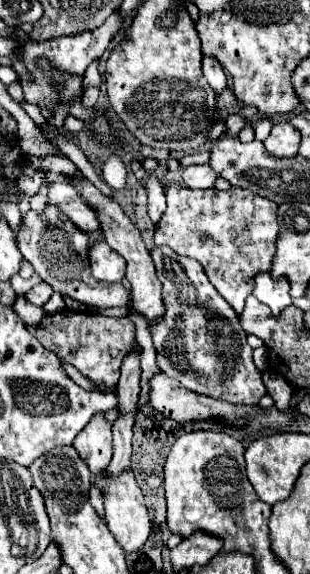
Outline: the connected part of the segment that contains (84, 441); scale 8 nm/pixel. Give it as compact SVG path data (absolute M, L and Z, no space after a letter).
M98 413L74 439L74 449L90 467L92 475L102 475L112 461L112 425Z

